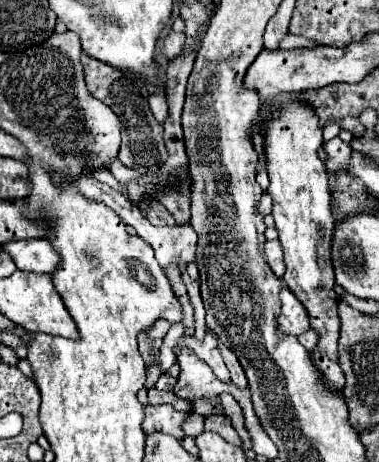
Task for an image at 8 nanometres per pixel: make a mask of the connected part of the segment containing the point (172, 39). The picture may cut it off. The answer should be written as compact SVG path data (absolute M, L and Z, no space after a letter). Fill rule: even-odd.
M169 33L163 43L163 53L167 55L167 59L173 59L175 55L181 53L183 45L185 45L185 33Z

